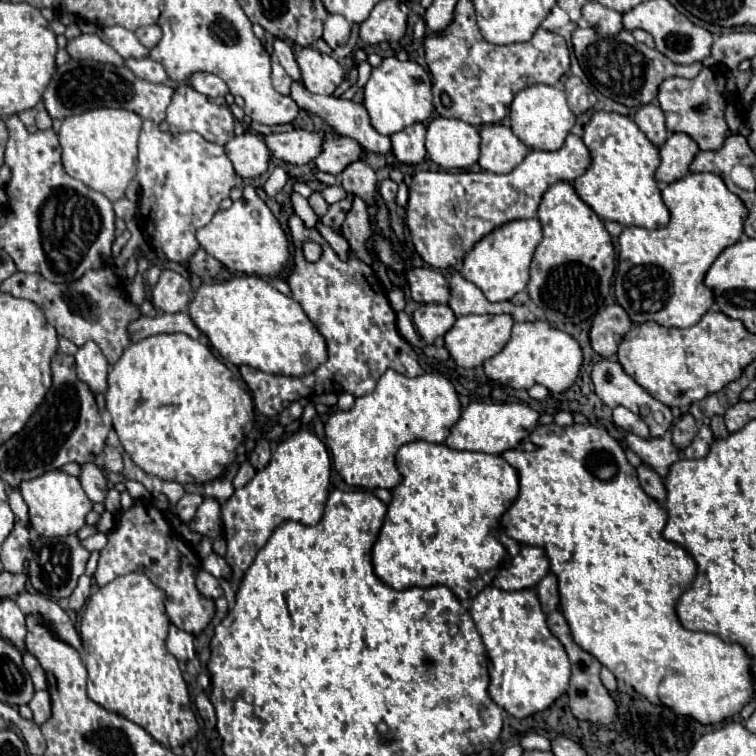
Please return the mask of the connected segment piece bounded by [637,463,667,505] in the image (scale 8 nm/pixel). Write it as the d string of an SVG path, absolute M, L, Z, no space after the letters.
M641 463L637 467L637 473L639 473L639 483L643 487L643 491L653 497L657 503L665 505L665 497L667 497L667 491L665 491L665 485L663 485L663 479L659 477L659 473L655 473L649 465Z

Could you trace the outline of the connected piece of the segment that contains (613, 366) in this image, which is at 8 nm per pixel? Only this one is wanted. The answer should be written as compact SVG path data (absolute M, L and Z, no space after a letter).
M603 359L599 363L595 363L593 367L593 373L591 373L591 379L593 379L593 385L595 385L595 393L597 397L607 405L607 407L627 407L631 409L633 413L637 413L651 429L651 435L653 437L661 437L673 423L673 415L671 415L671 409L667 405L663 405L661 401L657 401L655 397L651 397L633 377L629 377L625 373L625 369L617 363L617 361L611 361L611 359Z

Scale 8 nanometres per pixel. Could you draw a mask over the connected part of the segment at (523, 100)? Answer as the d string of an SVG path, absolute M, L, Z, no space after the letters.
M533 85L515 95L515 99L511 103L509 123L511 123L511 131L527 147L541 149L541 151L557 151L557 149L561 149L565 137L569 135L571 127L575 125L575 115L569 111L565 91L561 87Z

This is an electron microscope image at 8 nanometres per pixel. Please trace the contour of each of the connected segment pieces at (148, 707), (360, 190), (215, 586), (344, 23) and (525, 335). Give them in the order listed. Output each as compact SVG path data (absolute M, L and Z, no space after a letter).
M145 573L121 575L115 581L101 587L89 597L81 617L81 641L83 659L89 671L87 693L89 697L111 713L123 715L125 719L143 727L155 741L165 747L181 747L197 735L197 717L191 709L189 689L179 669L177 659L167 651L165 641L169 633L169 617L165 615L165 591L161 591Z
M365 161L351 163L341 173L341 185L347 193L361 197L367 205L375 205L375 193L377 193L377 175Z
M201 569L197 575L197 589L201 591L201 595L211 597L211 599L219 599L223 595L219 581L211 573L207 573L205 569Z
M329 15L325 21L325 29L323 29L323 39L327 41L327 45L331 49L335 49L337 45L347 45L351 35L351 23L341 17L341 15Z
M537 319L515 323L509 343L503 347L499 355L487 359L483 367L489 379L513 389L529 389L535 383L539 383L553 393L563 393L575 383L581 363L583 351L579 343L569 333L555 329L543 319Z

